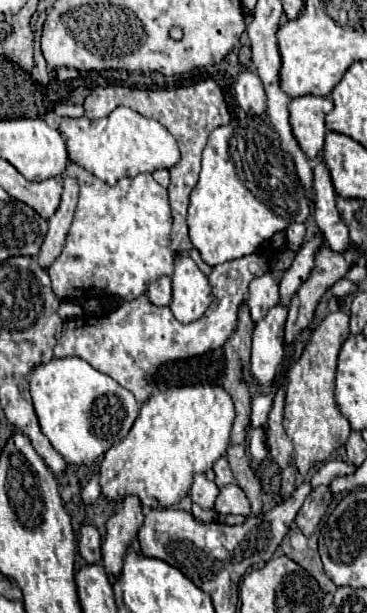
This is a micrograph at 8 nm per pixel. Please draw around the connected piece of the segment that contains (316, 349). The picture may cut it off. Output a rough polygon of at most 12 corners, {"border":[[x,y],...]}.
{"border":[[328,314],[286,382],[302,476],[350,434],[334,402],[350,316]]}

